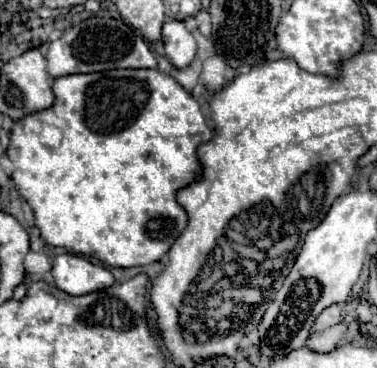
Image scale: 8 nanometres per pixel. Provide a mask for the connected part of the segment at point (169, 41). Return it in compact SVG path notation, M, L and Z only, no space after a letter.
M166 20L164 28L162 28L162 42L164 42L164 48L166 48L168 60L176 68L184 68L192 62L192 58L196 54L196 40L186 30L184 22Z

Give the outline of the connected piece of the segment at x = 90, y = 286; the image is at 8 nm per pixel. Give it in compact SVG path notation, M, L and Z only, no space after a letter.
M76 254L56 256L52 266L52 276L56 288L72 296L90 294L96 290L110 288L114 284L114 276L110 270L96 266Z

